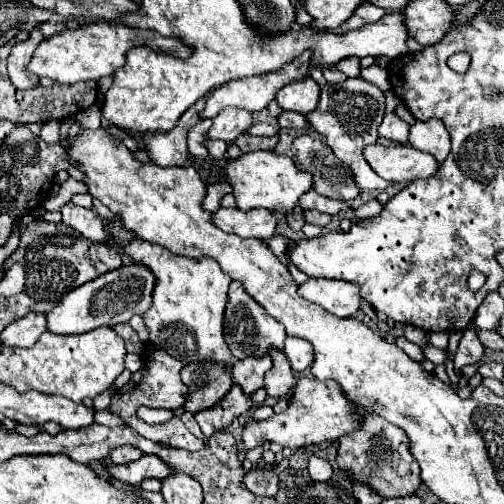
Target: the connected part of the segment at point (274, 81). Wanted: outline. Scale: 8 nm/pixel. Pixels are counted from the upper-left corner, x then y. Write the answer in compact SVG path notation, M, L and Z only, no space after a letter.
M304 51L298 59L282 65L282 67L276 69L276 71L228 81L228 83L220 85L218 89L214 89L214 91L210 93L210 97L206 99L206 107L204 107L202 113L198 113L198 115L200 115L200 119L212 119L212 117L214 117L218 111L222 111L224 107L240 107L240 109L246 109L246 111L250 111L250 113L262 111L262 109L276 97L278 89L282 89L282 87L288 85L290 81L296 81L296 79L306 77L306 75L308 75L308 67L310 67L310 51Z

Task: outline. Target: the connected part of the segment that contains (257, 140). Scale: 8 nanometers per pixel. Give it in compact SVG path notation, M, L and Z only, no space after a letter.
M242 133L242 137L238 137L234 141L242 153L250 153L250 151L258 151L258 149L274 149L274 145L278 143L278 135L276 137L252 137L250 133Z

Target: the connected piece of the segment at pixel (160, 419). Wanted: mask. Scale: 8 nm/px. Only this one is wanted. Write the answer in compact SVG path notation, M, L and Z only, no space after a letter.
M138 407L136 411L138 419L150 423L150 425L156 425L156 423L166 423L174 413L172 411L164 411L164 409L150 409L150 407Z

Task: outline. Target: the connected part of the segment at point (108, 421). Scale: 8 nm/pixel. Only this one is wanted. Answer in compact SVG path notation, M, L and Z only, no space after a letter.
M109 409L95 411L94 421L110 428L125 426L122 419L117 415L112 414Z

